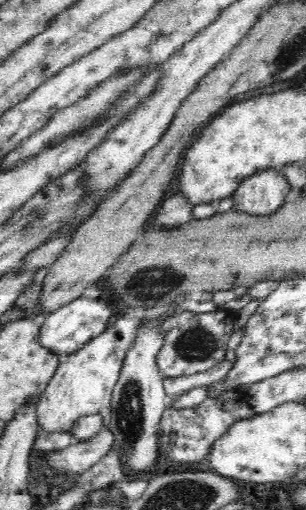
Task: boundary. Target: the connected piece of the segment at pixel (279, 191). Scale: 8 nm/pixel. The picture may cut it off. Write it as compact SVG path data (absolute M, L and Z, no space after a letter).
M263 170L245 178L231 198L237 211L251 216L275 214L284 205L290 184L282 172Z

